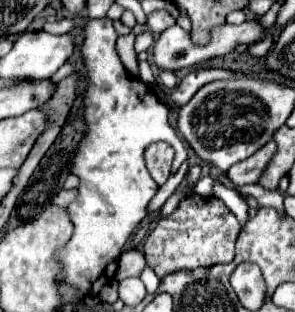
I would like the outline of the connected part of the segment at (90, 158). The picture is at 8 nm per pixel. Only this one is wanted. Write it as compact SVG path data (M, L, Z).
M110 18L86 20L82 24L82 32L84 32L84 40L80 44L80 60L84 64L84 70L86 70L84 76L88 80L88 86L82 92L84 94L86 132L78 144L74 158L68 164L70 174L78 176L80 184L76 188L78 190L76 200L70 202L66 208L68 216L74 224L74 234L60 250L56 250L56 260L62 264L62 270L60 270L56 280L60 284L68 284L68 286L80 290L82 296L96 296L114 278L116 268L118 268L118 260L122 256L126 242L130 240L136 226L146 218L150 200L158 192L158 184L154 182L154 178L150 176L150 172L146 168L144 150L152 142L169 144L174 148L174 160L176 160L176 168L179 169L186 160L186 146L184 146L184 142L176 130L172 128L168 119L170 110L168 106L164 106L158 100L154 88L144 84L140 78L130 76L126 72L124 64L120 62L116 48L114 48L118 34L112 28L112 20Z

